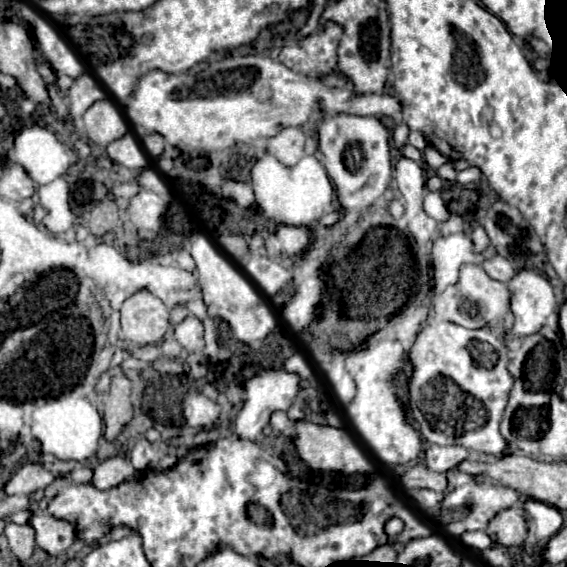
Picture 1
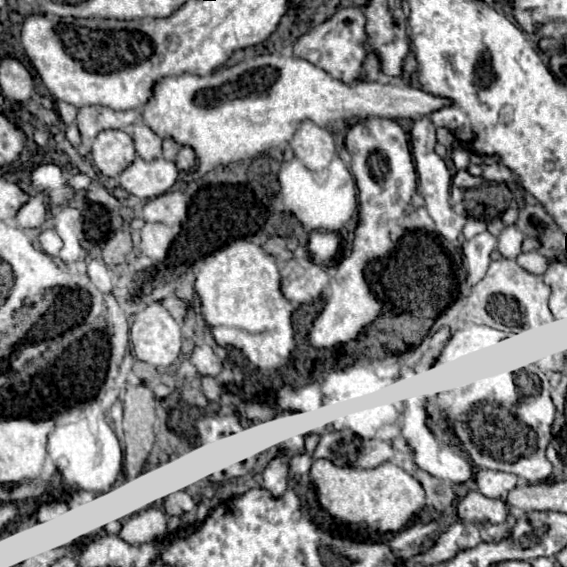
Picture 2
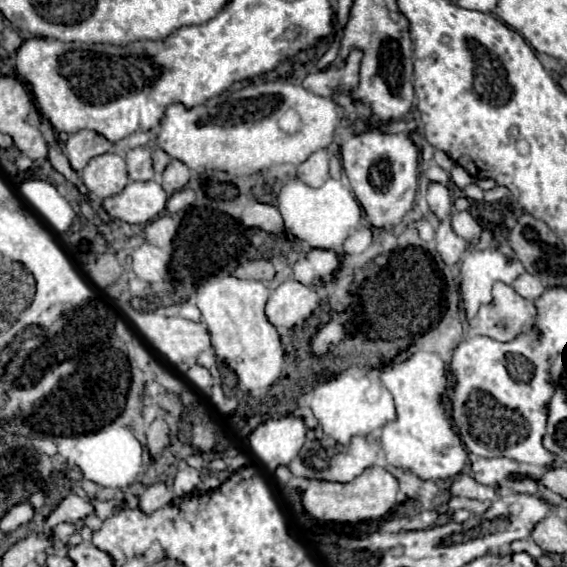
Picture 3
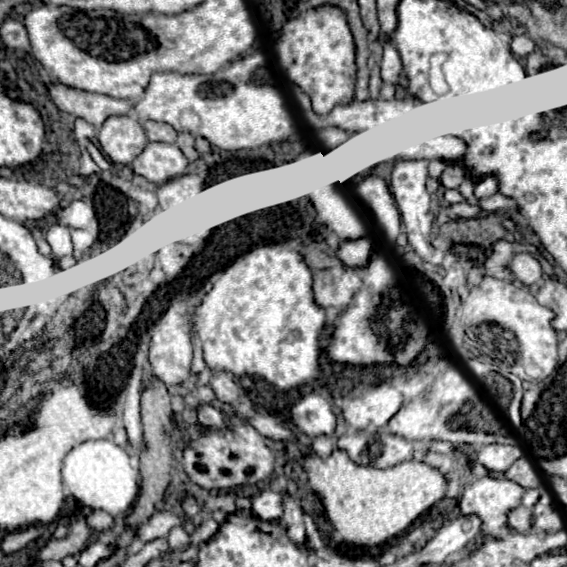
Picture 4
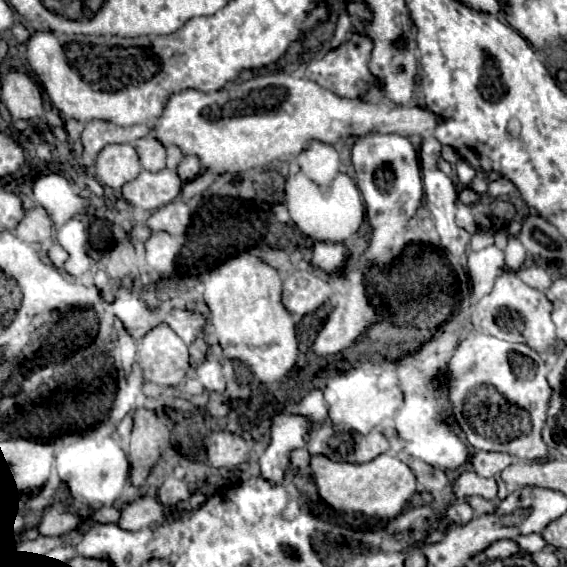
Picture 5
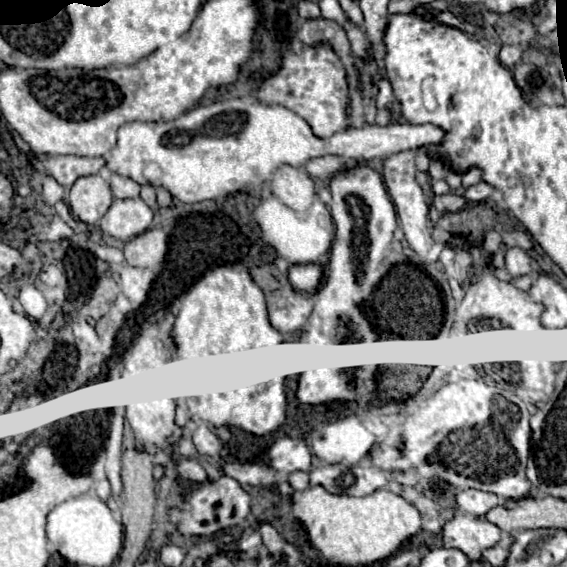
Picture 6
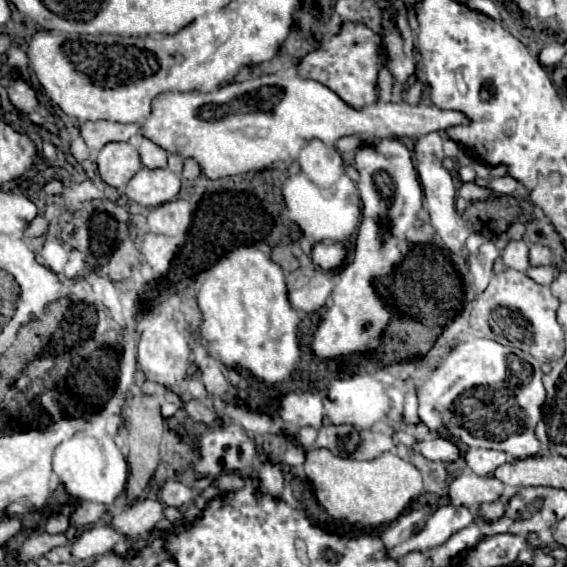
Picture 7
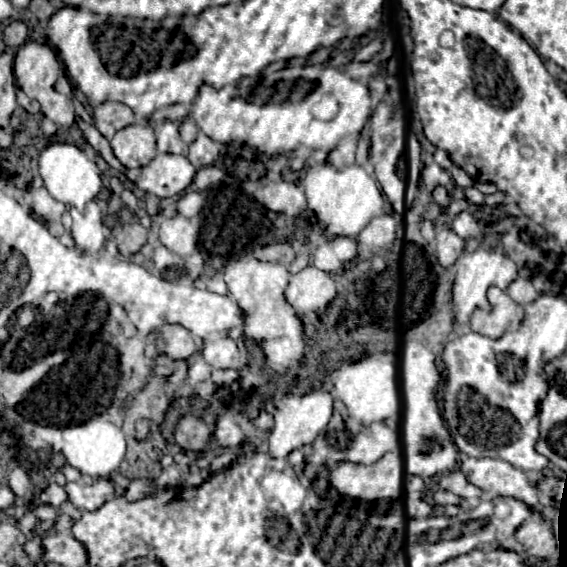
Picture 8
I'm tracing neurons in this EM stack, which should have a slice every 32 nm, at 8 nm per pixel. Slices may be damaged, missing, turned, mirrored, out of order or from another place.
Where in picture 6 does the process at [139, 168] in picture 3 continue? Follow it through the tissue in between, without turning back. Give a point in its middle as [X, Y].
[122, 187]

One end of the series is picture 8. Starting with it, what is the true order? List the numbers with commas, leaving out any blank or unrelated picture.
8, 3, 1, 5, 2, 7, 6, 4

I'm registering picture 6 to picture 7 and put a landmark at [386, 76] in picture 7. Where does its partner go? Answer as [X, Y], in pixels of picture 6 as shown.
[353, 101]

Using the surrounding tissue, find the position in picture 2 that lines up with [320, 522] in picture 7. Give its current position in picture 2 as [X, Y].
[322, 528]

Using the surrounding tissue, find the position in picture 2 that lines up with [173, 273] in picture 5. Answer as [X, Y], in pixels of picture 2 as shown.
[168, 261]

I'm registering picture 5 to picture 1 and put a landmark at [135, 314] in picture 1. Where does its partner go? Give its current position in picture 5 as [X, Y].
[156, 354]

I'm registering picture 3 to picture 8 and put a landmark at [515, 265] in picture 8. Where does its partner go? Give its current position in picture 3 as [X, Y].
[518, 262]

